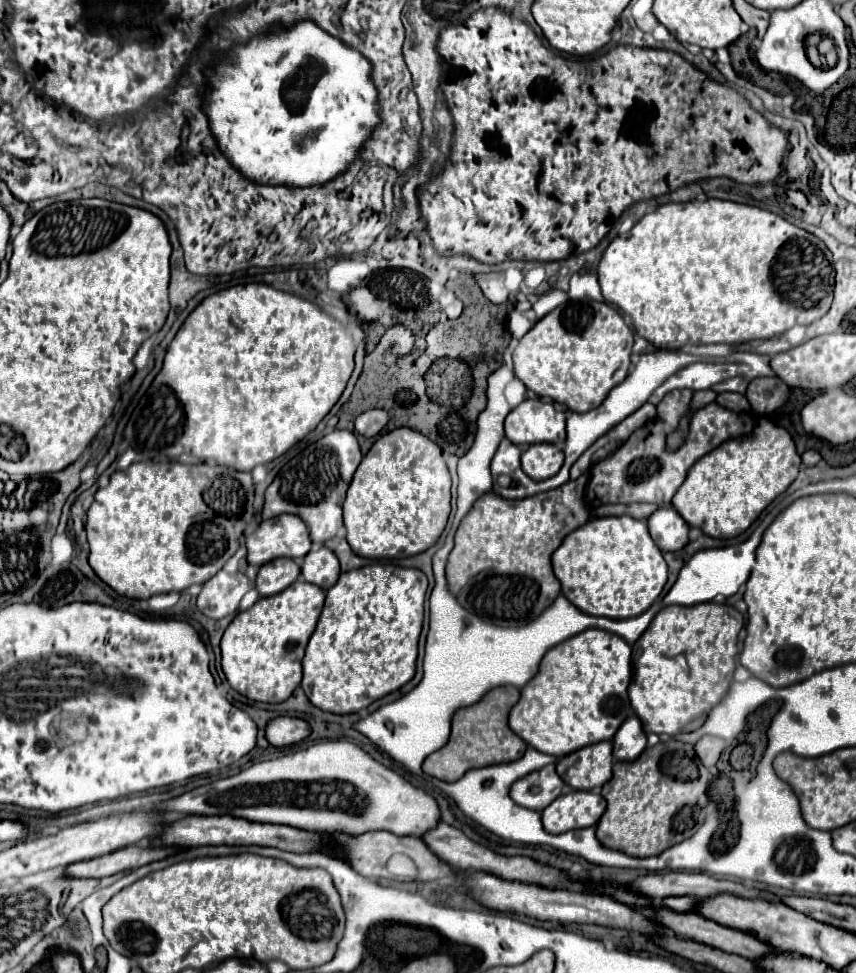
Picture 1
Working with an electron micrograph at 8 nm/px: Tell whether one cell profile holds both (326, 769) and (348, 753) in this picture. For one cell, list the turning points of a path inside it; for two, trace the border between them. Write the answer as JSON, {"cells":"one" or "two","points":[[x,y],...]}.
{"cells":"one","points":[[337,760]]}

